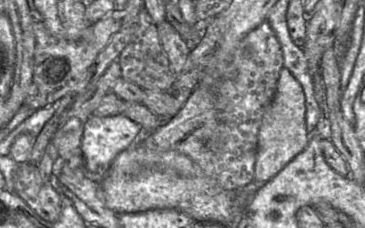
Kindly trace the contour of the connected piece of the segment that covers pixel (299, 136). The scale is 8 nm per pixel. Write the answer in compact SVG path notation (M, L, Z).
M282 68L275 95L266 107L258 134L255 179L268 182L308 145L311 134L306 127L306 100L304 90L287 68Z

